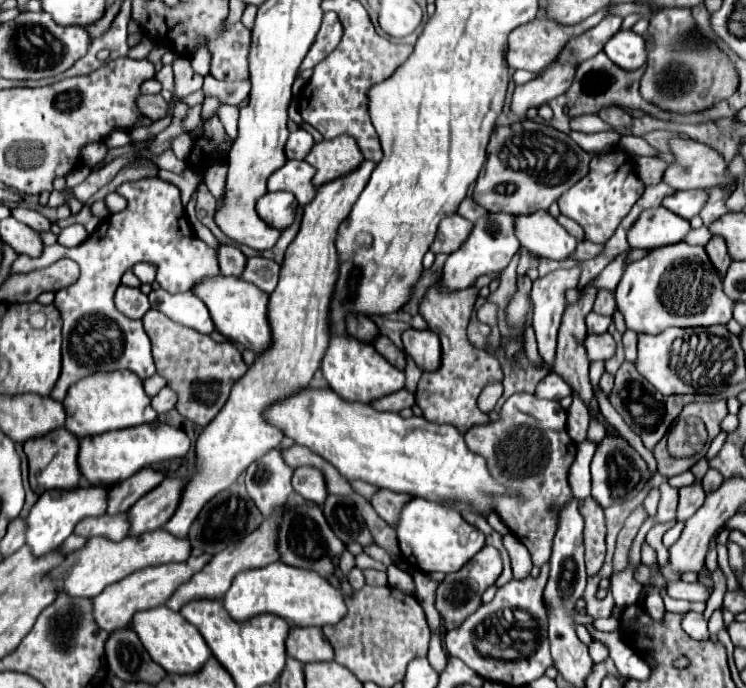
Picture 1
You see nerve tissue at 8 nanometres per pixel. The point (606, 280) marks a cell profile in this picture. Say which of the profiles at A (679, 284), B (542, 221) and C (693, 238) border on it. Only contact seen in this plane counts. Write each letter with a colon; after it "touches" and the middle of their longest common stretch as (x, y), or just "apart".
A: touches (621, 276)
B: apart
C: apart

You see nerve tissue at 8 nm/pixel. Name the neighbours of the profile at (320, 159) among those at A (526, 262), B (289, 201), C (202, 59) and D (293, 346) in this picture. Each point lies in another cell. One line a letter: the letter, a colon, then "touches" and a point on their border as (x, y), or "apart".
A: apart
B: apart
C: apart
D: touches (343, 176)

